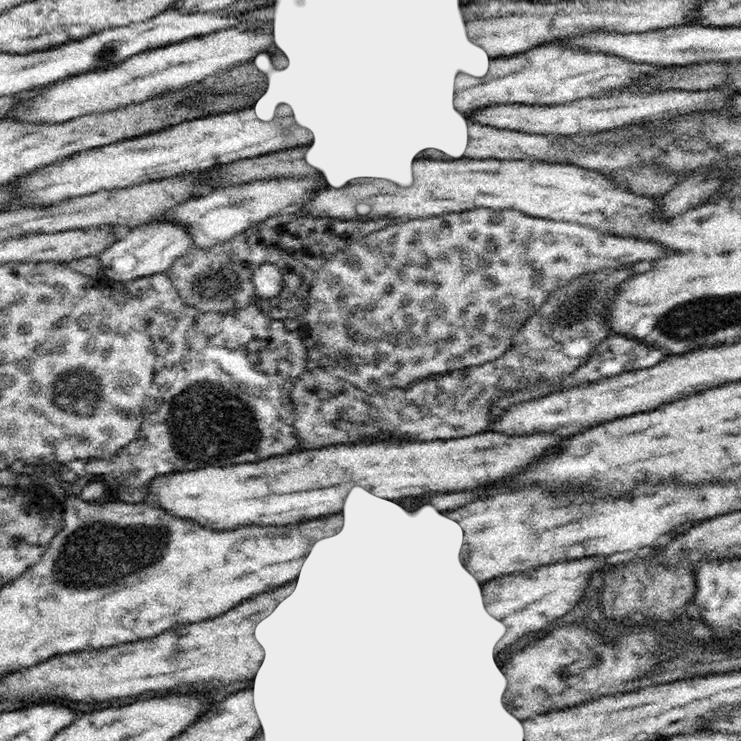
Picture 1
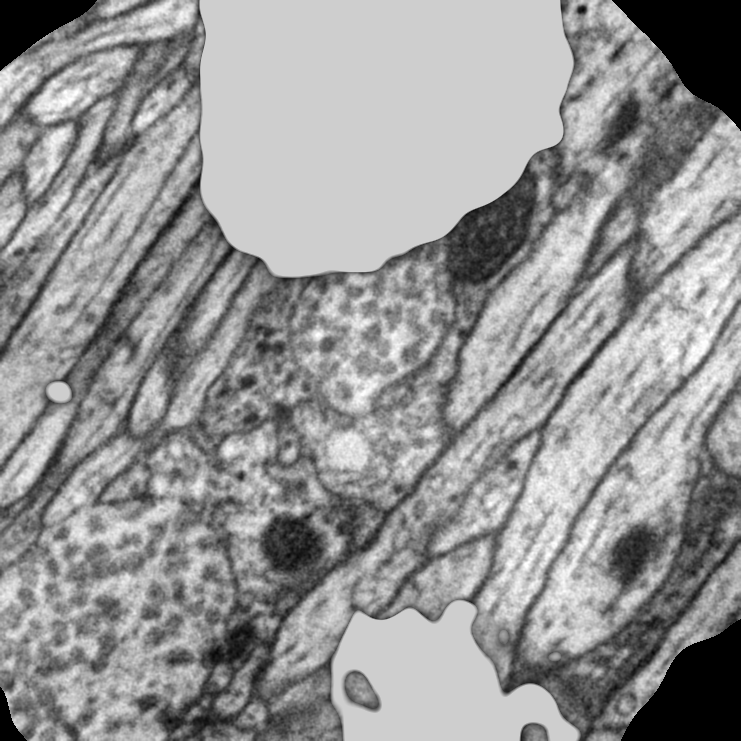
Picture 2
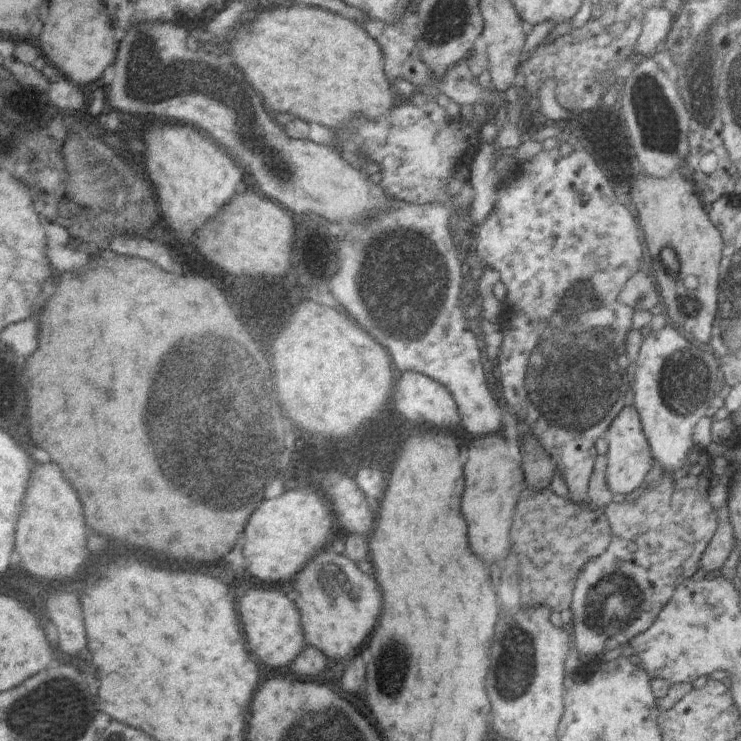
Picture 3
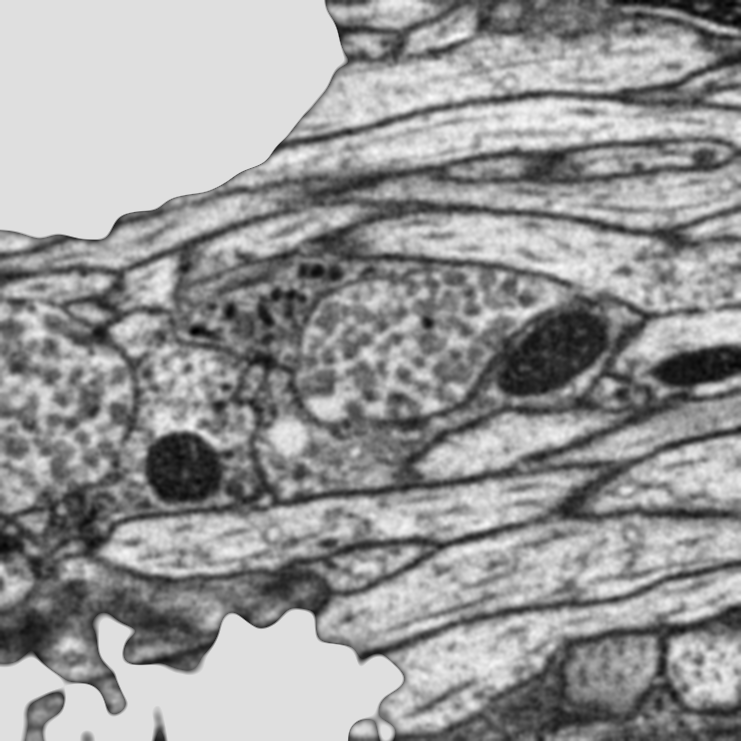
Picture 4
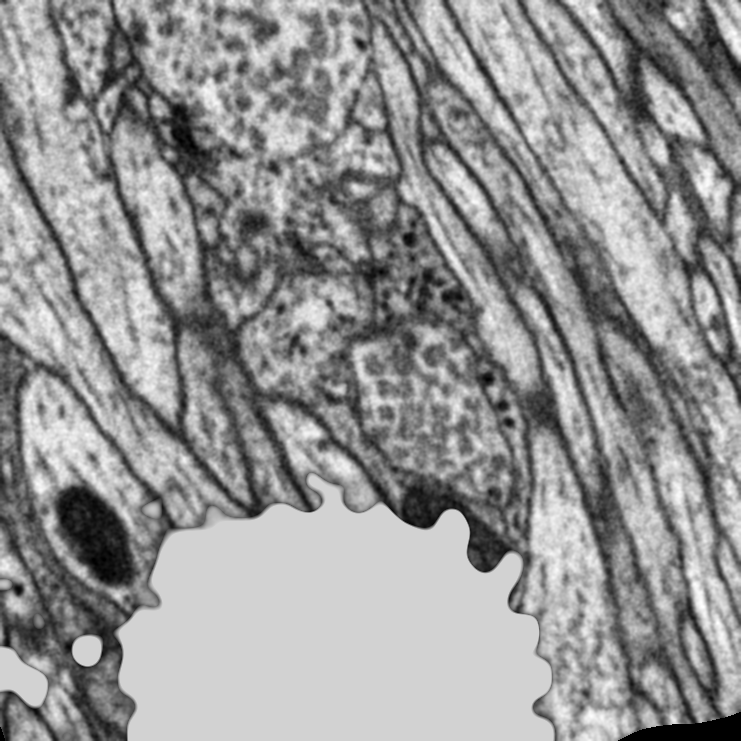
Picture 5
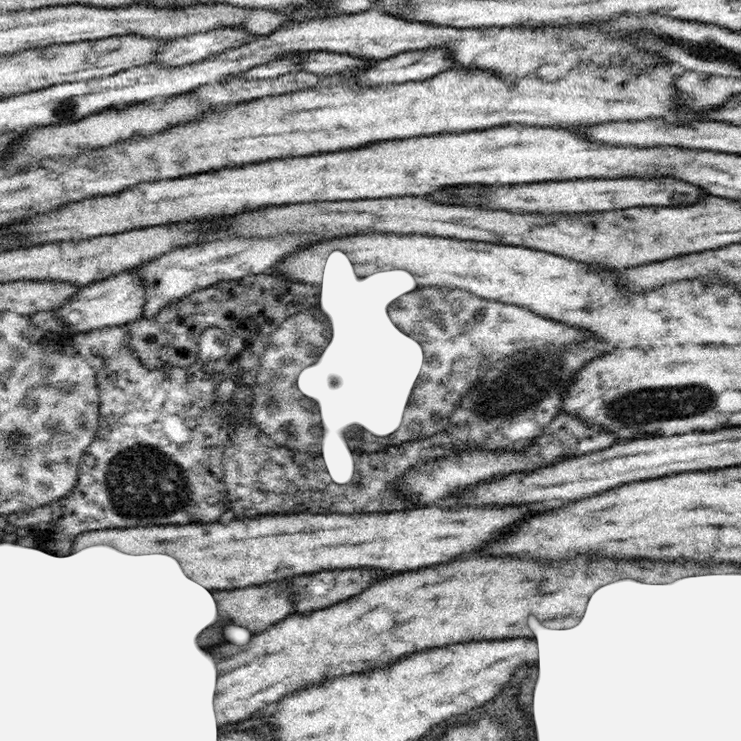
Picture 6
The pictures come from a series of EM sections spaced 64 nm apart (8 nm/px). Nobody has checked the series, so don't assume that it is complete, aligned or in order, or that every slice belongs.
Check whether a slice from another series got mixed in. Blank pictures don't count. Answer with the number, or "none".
3

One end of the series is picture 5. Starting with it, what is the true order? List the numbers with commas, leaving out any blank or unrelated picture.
5, 2, 4, 6, 1

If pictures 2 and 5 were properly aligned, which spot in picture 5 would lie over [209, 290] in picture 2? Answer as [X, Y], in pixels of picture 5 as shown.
[512, 259]

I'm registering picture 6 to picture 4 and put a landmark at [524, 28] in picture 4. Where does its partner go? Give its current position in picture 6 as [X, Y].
[505, 59]

